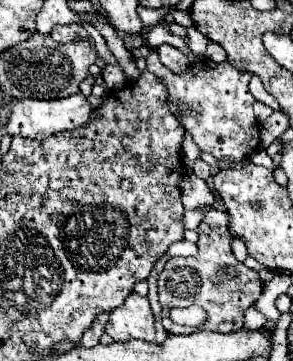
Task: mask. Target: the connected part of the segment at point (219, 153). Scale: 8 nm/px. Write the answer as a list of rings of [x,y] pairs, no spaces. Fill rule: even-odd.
[[[152,50],[146,56],[148,62],[148,70],[154,72],[162,84],[168,88],[168,106],[172,110],[172,114],[180,120],[180,124],[192,134],[194,144],[202,150],[202,152],[210,152],[214,158],[234,158],[234,160],[242,160],[248,158],[260,144],[260,130],[258,130],[258,120],[252,112],[252,104],[256,102],[254,96],[248,90],[248,82],[250,82],[250,74],[248,72],[240,72],[238,68],[234,68],[228,62],[216,64],[212,60],[198,60],[194,64],[190,64],[190,68],[182,74],[174,74],[168,68],[162,66],[162,62],[158,60],[158,54]]]

